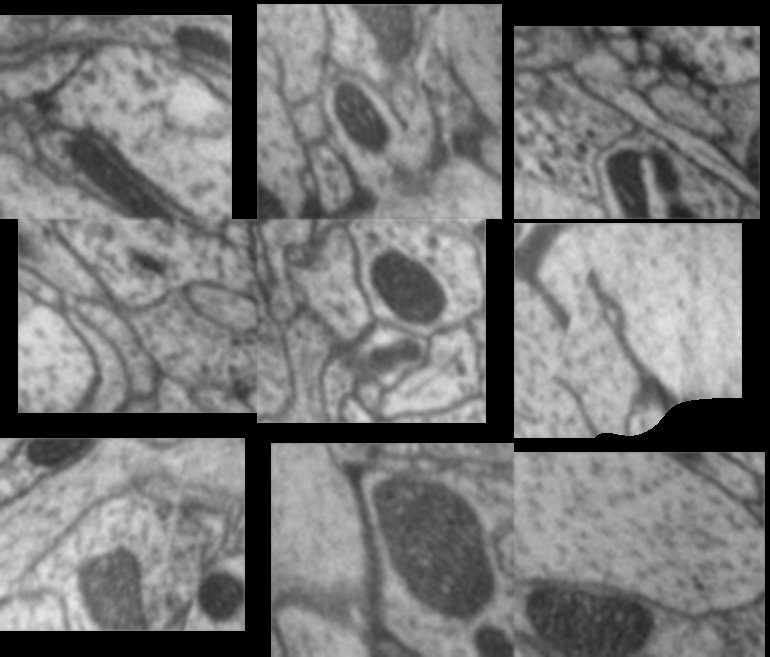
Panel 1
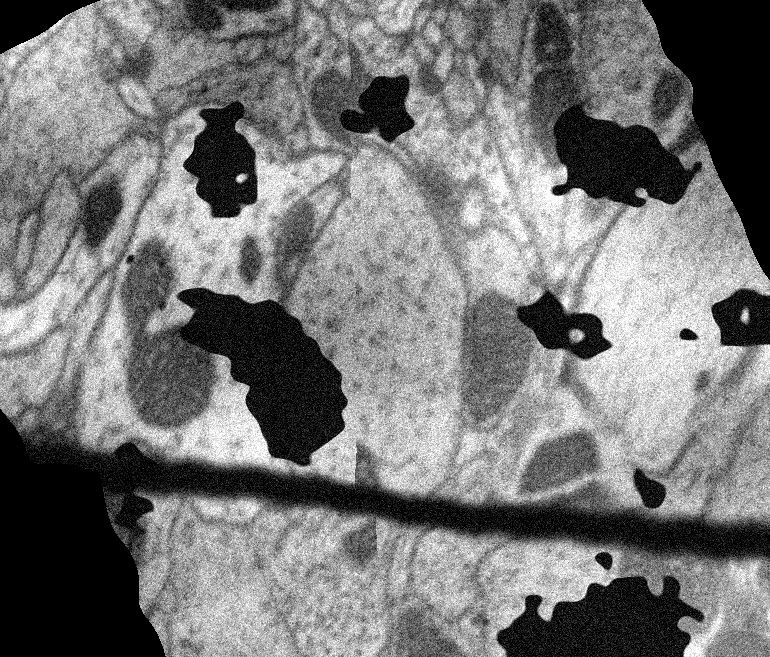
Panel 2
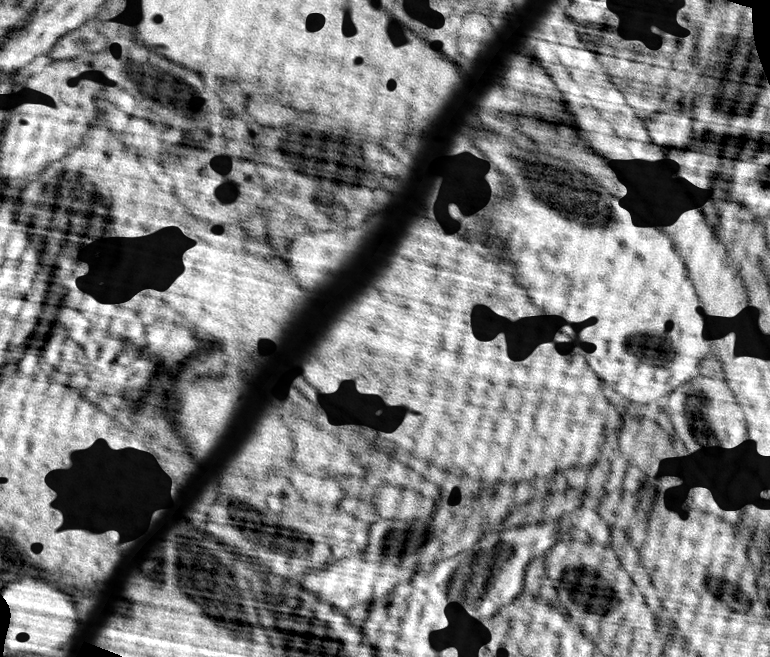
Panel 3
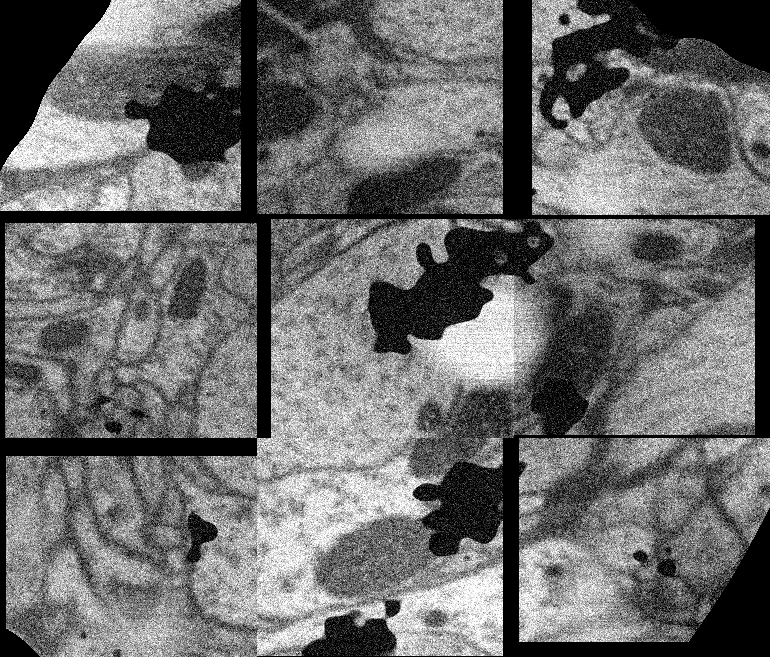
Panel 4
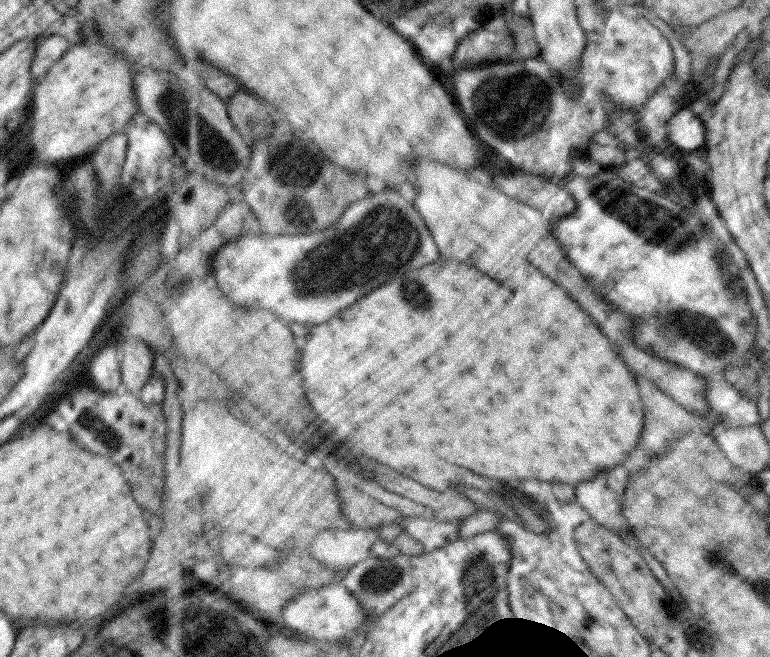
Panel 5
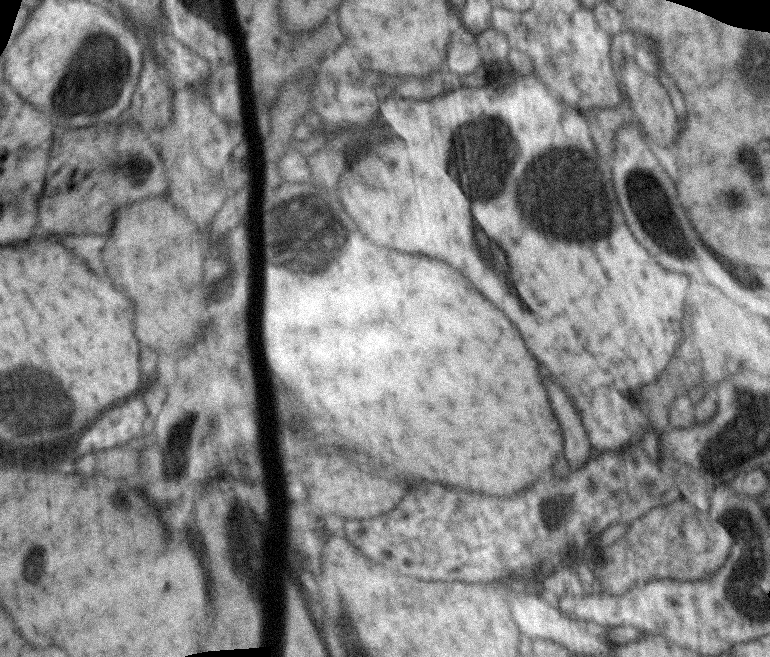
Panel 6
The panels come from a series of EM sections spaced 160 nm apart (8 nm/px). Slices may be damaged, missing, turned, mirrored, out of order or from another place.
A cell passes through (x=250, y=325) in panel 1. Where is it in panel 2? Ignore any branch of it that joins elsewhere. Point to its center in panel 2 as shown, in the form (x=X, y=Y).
(x=59, y=214)

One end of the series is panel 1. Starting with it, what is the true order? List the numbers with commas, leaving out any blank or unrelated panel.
1, 2, 6, 4, 3, 5

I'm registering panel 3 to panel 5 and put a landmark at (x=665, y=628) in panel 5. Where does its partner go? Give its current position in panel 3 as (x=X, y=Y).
(x=637, y=643)

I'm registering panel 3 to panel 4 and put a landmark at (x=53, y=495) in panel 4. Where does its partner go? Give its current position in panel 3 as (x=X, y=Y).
(x=708, y=516)

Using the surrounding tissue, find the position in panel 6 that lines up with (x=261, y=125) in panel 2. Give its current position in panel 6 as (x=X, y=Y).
(x=630, y=355)

